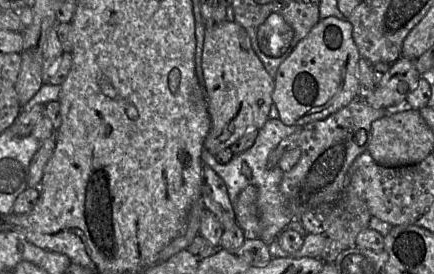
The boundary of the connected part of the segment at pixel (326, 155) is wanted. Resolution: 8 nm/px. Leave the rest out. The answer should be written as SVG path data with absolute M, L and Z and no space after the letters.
M354 99L347 106L341 108L323 120L311 122L301 128L299 148L301 157L297 164L288 172L283 174L280 191L283 194L287 206L295 217L301 216L323 203L336 203L345 191L346 174L355 159L367 149L367 142L371 124L382 117L388 111L376 109L368 105L364 99Z

